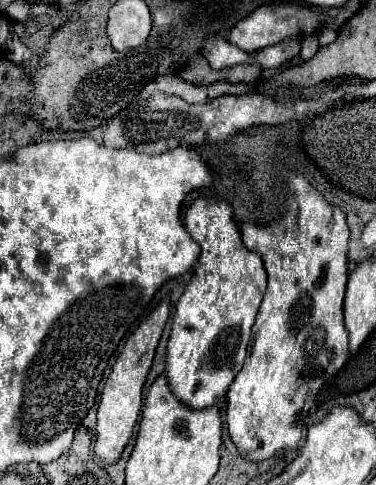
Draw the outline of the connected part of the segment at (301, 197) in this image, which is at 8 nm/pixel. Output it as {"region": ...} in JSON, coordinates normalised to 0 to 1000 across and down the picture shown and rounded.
{"region":[[[771,355],[766,384],[777,392],[766,408],[766,437],[707,470],[644,462],[644,495],[665,520],[697,528],[713,594],[686,643],[686,656],[670,672],[670,693],[660,709],[654,746],[617,788],[601,812],[601,874],[606,895],[633,928],[633,936],[660,953],[702,953],[723,944],[739,928],[787,928],[803,903],[809,858],[835,829],[851,800],[883,784],[888,771],[926,742],[926,685],[915,676],[910,627],[926,577],[926,491],[931,474],[920,445],[904,429],[872,421],[814,371],[809,363]]]}

